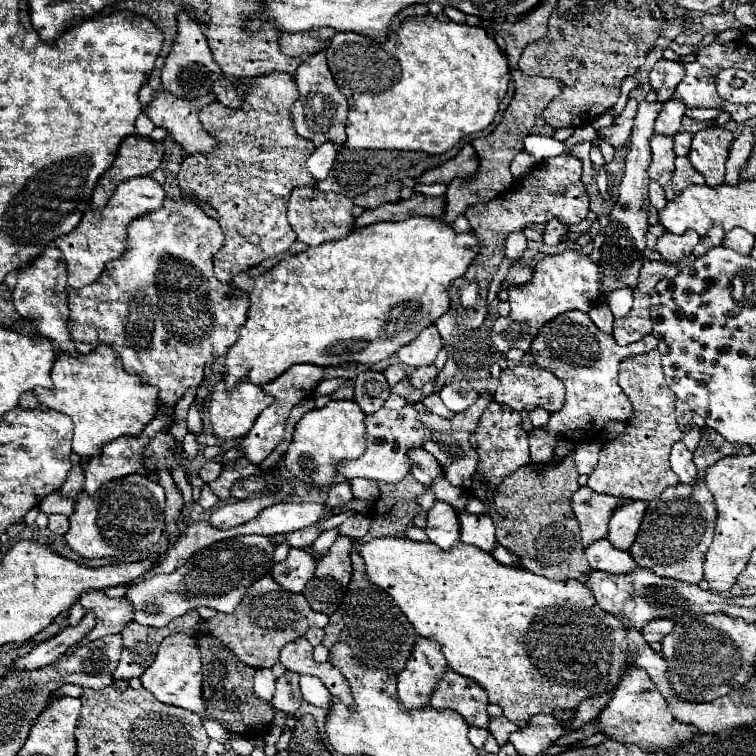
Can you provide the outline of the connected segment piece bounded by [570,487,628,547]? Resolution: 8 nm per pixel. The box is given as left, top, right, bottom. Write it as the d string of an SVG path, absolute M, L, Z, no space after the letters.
M580 487L572 499L572 511L580 525L580 541L582 547L588 547L600 539L608 537L608 519L620 505L628 503L624 497L598 495L588 487Z

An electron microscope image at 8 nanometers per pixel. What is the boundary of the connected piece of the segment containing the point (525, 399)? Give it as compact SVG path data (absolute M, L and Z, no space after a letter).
M516 365L516 367L504 369L498 381L500 383L494 393L494 401L508 405L514 411L524 411L524 409L534 411L536 407L542 407L548 413L556 413L564 407L564 395L566 395L564 385L548 369L542 369L538 365Z

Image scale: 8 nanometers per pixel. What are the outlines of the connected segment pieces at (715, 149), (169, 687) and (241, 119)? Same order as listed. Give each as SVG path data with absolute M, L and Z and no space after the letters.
M708 127L694 135L688 159L692 167L704 175L708 187L718 187L724 183L730 145L732 133L722 127Z
M168 635L156 653L154 663L140 675L142 687L148 689L158 701L168 703L168 705L176 705L182 709L188 709L192 713L196 713L202 719L204 729L208 731L208 737L224 743L228 741L234 733L228 733L218 721L206 717L204 713L204 701L202 701L202 665L200 665L200 649L196 643L196 637L190 635Z
M272 73L254 79L242 109L230 109L214 101L200 111L200 123L218 143L208 153L186 157L178 181L184 199L198 197L210 203L220 215L218 223L224 229L226 243L214 257L214 273L222 283L230 283L234 275L288 251L296 241L296 233L292 233L286 219L288 197L296 187L314 185L306 169L306 159L314 153L314 145L292 129L288 117L296 99L294 77Z

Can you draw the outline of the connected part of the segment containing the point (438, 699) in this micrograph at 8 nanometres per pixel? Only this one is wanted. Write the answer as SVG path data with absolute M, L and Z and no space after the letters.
M446 669L442 679L430 697L430 707L434 709L454 709L458 711L468 725L486 727L488 725L488 695L484 687L460 673Z

